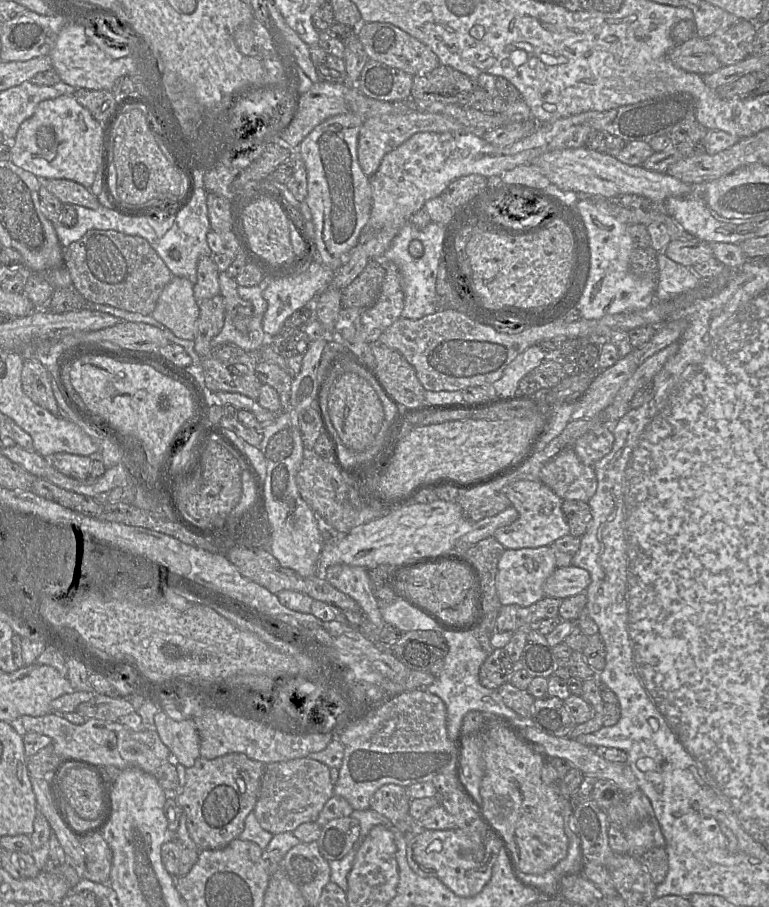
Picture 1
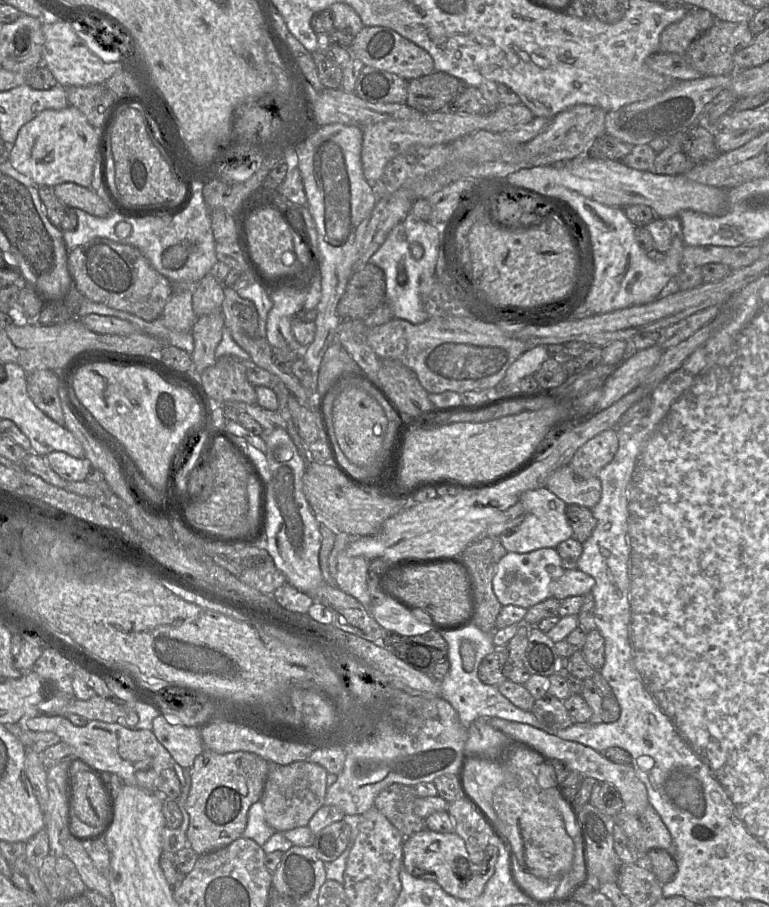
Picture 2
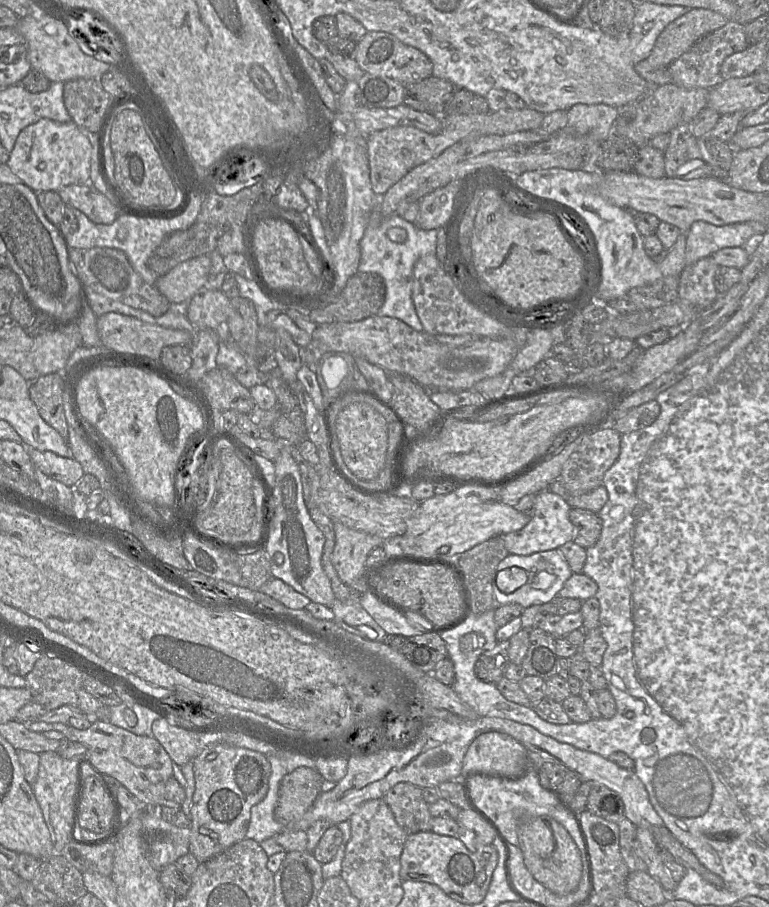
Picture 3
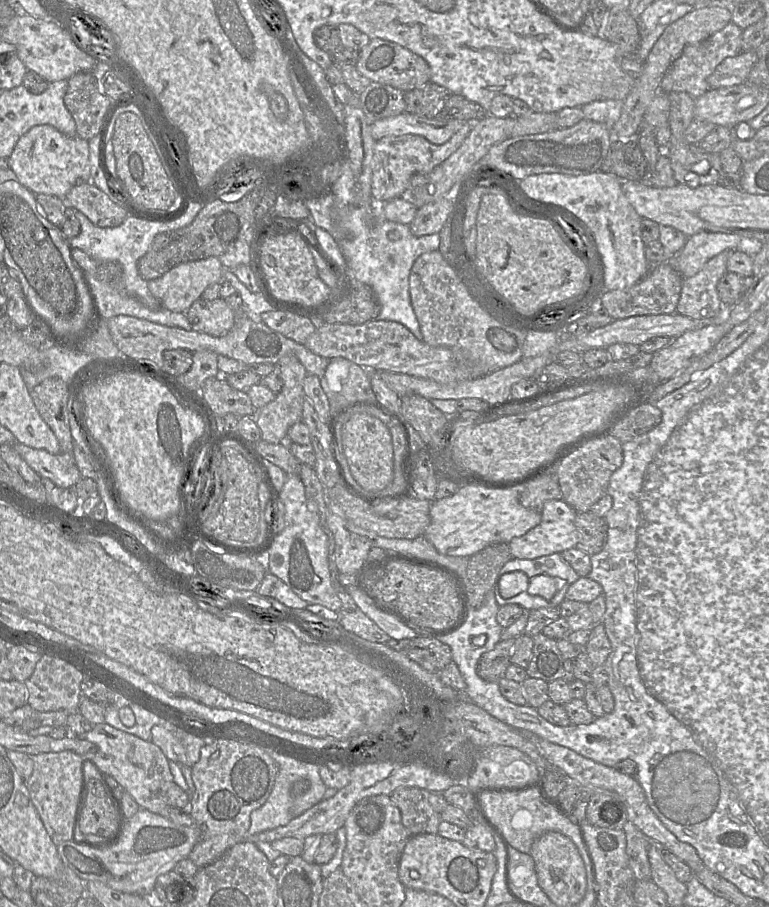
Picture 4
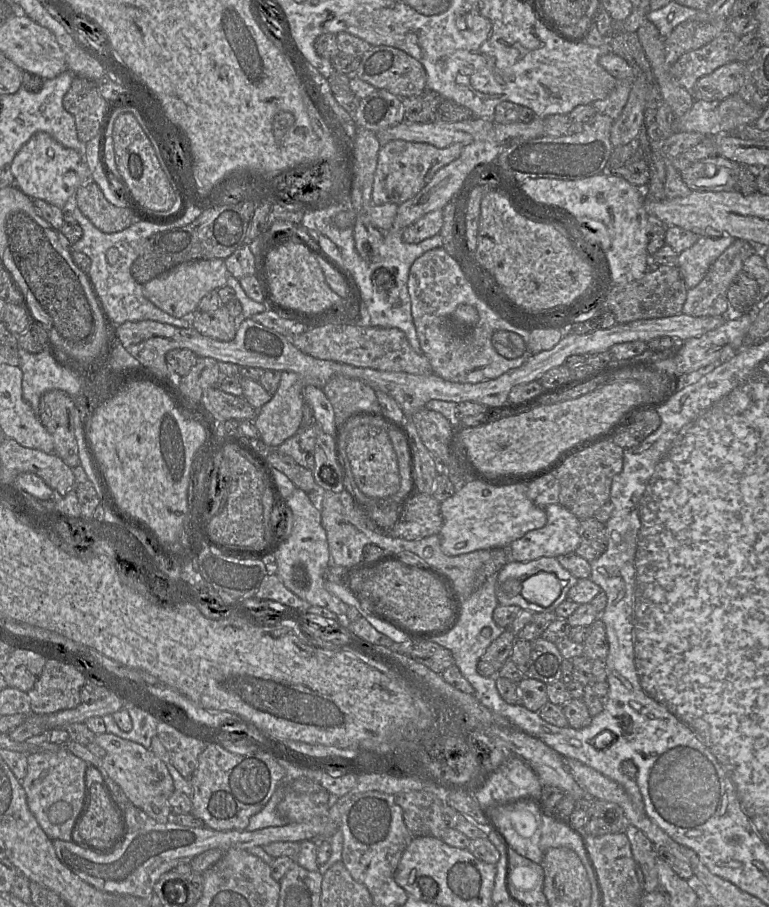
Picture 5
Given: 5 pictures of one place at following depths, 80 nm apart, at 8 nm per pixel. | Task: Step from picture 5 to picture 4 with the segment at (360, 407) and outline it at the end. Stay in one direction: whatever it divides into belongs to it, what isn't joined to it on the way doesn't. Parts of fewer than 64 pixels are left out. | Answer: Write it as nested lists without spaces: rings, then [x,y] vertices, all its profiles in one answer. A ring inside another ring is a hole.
[[[345,358],[328,359],[330,359],[330,362],[326,367],[323,376],[319,378],[321,387],[326,394],[330,405],[330,421],[334,420],[342,410],[352,408],[355,404],[366,403],[379,407],[378,400],[370,383],[370,372],[372,371]]]

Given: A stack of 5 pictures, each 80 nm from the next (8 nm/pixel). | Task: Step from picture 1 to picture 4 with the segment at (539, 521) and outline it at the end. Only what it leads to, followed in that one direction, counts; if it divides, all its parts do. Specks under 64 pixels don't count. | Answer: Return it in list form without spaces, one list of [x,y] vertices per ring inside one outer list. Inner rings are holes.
[[[563,499],[545,502],[540,523],[509,542],[512,558],[532,560],[576,548],[580,534],[575,527],[576,511]]]

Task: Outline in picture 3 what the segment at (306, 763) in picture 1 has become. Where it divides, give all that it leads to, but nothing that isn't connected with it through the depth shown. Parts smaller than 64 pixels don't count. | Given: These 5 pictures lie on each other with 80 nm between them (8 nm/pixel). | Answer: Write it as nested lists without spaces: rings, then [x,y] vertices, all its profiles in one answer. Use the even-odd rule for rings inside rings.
[[[298,767],[280,783],[275,818],[284,824],[297,821],[311,808],[322,793],[324,778],[308,767]]]

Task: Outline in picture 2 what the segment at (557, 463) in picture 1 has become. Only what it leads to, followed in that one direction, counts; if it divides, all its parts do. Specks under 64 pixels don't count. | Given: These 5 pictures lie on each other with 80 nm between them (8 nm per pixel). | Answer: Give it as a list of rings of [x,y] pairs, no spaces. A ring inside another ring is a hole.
[[[566,465],[548,477],[546,488],[567,505],[574,504],[593,508],[601,498],[601,481],[598,477],[578,478]]]

